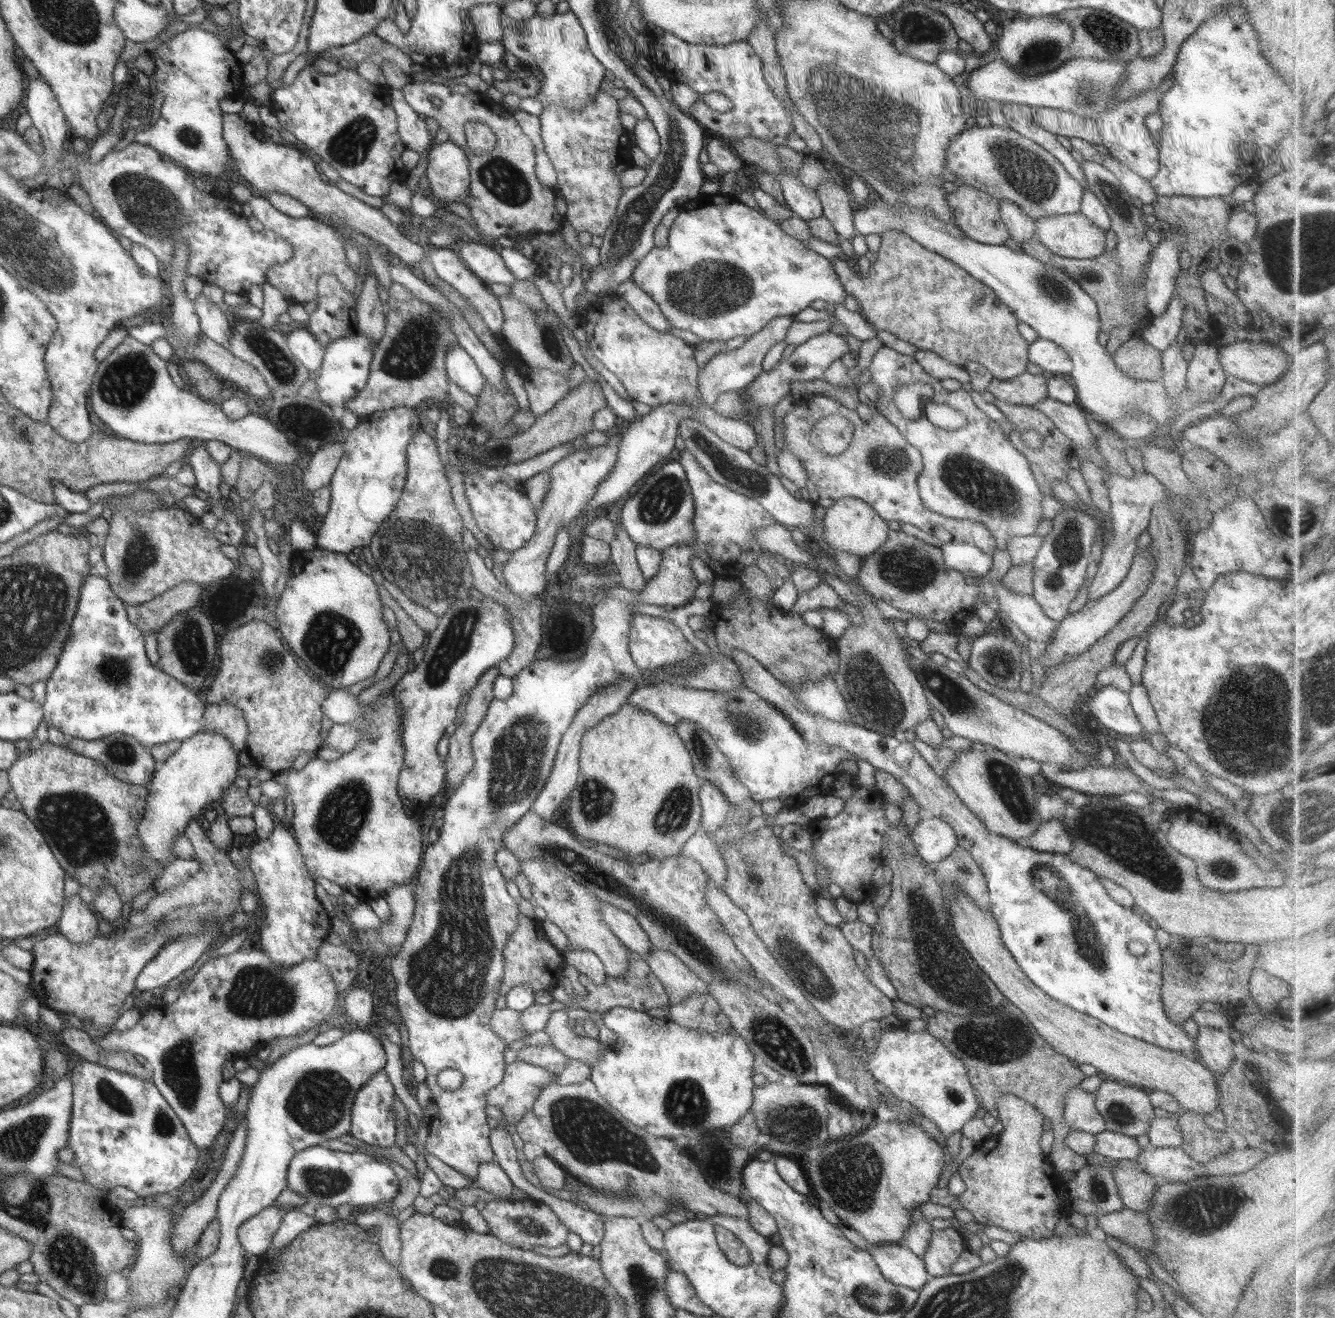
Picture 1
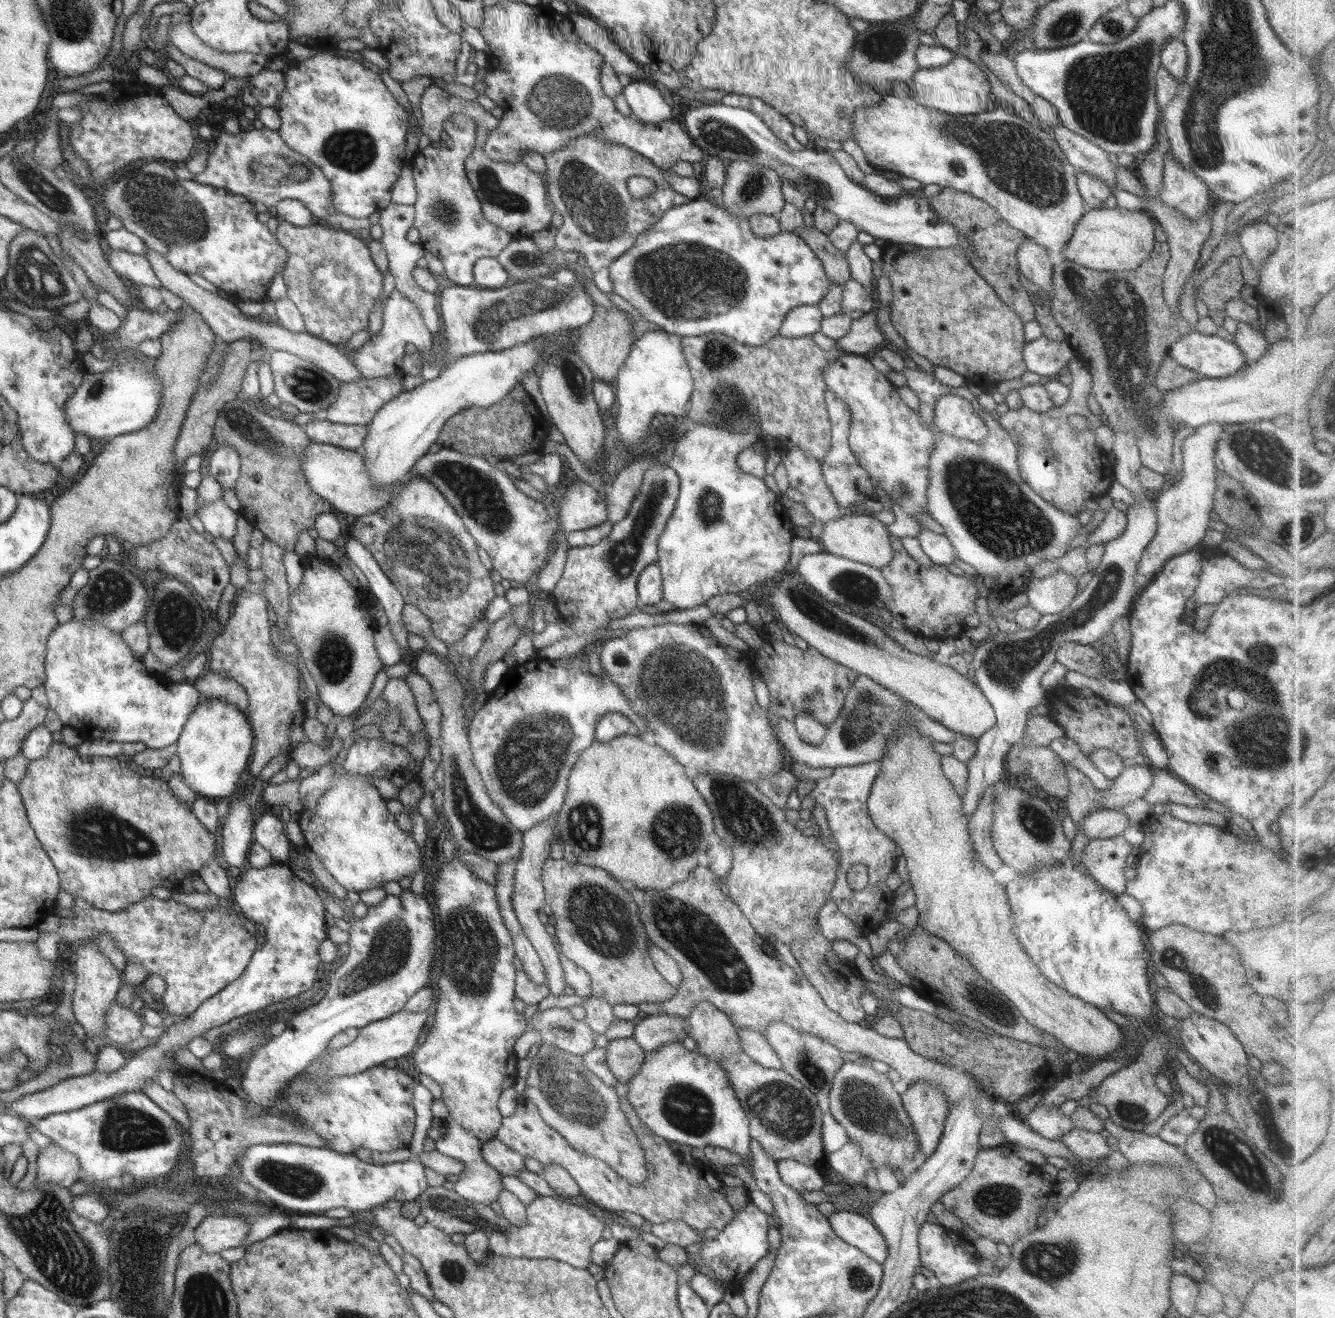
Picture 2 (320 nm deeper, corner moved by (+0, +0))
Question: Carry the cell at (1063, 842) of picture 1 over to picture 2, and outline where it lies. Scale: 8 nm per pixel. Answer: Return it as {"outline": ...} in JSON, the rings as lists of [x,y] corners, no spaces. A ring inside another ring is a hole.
{"outline":[[[1094,810],[1081,824],[1078,824],[1078,833],[1084,833],[1089,838],[1089,842],[1095,838],[1114,838],[1122,836],[1131,824],[1133,822],[1122,810]]]}

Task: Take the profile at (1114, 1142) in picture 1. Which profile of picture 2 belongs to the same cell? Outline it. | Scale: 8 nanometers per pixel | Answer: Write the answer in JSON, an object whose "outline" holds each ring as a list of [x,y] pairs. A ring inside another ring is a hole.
{"outline":[[[1072,1127],[1069,1133],[1059,1138],[1075,1156],[1084,1158],[1104,1158],[1112,1153],[1106,1139],[1100,1133]]]}

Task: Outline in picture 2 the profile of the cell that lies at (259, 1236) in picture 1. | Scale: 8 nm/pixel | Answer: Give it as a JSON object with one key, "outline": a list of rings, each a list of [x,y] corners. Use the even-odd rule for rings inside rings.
{"outline":[[[207,1214],[194,1230],[196,1243],[208,1254],[236,1248],[245,1243],[250,1220],[224,1214]]]}

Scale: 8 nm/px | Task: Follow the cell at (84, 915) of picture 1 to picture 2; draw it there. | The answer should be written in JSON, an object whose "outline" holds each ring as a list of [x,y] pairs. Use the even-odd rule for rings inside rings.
{"outline":[[[86,943],[86,945],[74,947],[76,987],[72,994],[72,1010],[74,1018],[84,1028],[87,1037],[100,1047],[104,1046],[101,1037],[105,1035],[105,1012],[115,1002],[116,994],[118,994],[123,982],[120,972],[112,965],[110,959],[100,953],[97,943]]]}

